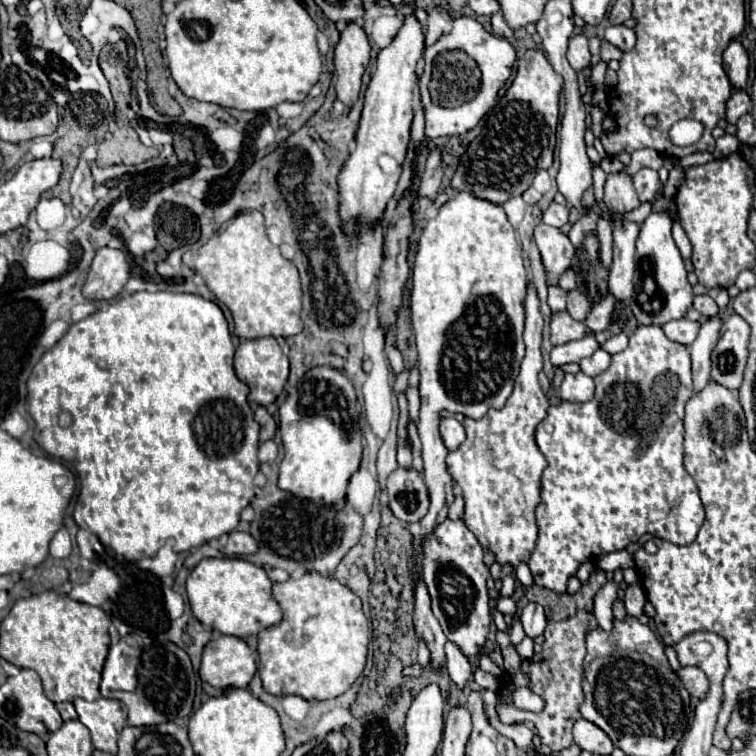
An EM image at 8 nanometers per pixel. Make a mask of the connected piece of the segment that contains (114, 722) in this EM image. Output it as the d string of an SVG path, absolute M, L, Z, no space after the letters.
M100 697L96 701L74 699L80 721L90 729L92 745L98 751L118 753L118 735L126 725L126 711L120 701Z

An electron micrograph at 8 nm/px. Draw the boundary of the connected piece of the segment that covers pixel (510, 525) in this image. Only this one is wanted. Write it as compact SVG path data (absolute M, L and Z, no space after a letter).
M530 285L528 287L528 295L524 301L526 307L526 331L524 331L524 343L526 343L526 357L522 361L522 369L520 375L516 379L514 391L508 397L508 403L504 405L504 409L494 411L490 409L482 419L474 421L474 419L464 419L462 425L466 429L466 441L452 453L448 453L446 465L448 465L448 473L452 475L452 479L462 487L462 497L464 497L464 523L466 527L470 527L470 531L474 531L476 539L480 541L480 545L486 551L492 551L496 555L496 563L504 565L512 565L518 567L518 563L526 563L536 547L536 539L538 539L538 525L536 525L536 507L540 503L540 475L546 469L546 457L540 453L536 439L534 439L534 431L536 425L546 417L546 409L550 407L546 395L540 389L538 383L538 373L542 371L542 353L540 353L540 345L542 345L542 315L540 315L540 301L536 297L536 289Z

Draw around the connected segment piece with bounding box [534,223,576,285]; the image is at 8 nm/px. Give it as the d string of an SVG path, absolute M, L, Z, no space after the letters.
M540 223L534 231L538 249L542 253L542 261L548 273L548 283L556 285L560 273L564 273L576 257L576 247L570 243L568 235L562 233L558 227L550 227Z

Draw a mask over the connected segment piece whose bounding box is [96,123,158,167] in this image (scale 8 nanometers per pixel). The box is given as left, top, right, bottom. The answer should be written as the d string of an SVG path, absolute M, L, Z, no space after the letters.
M128 123L120 125L116 131L118 133L112 133L110 139L106 139L98 145L96 163L100 167L108 167L108 165L116 165L116 163L138 165L138 163L144 163L158 155L158 149L142 145L136 131Z

